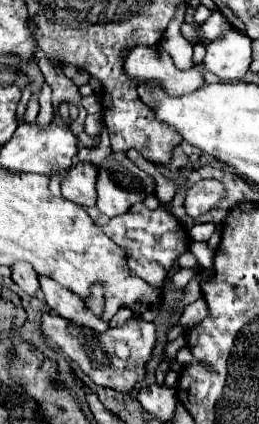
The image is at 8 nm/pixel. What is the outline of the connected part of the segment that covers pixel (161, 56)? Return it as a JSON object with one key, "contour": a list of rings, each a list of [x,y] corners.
{"contour":[[[137,46],[133,48],[125,59],[124,69],[129,77],[135,79],[153,79],[159,87],[173,97],[187,95],[197,91],[205,79],[197,67],[181,71],[173,65],[171,57],[161,47],[147,48]]]}

